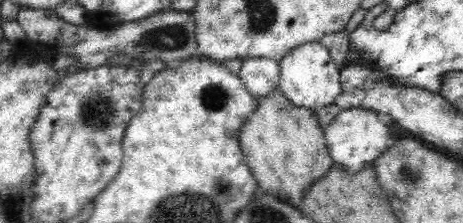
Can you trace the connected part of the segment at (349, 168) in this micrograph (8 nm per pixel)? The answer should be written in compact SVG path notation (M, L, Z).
M370 108L343 110L324 130L326 146L334 164L350 175L370 166L390 144L390 131L384 117Z

